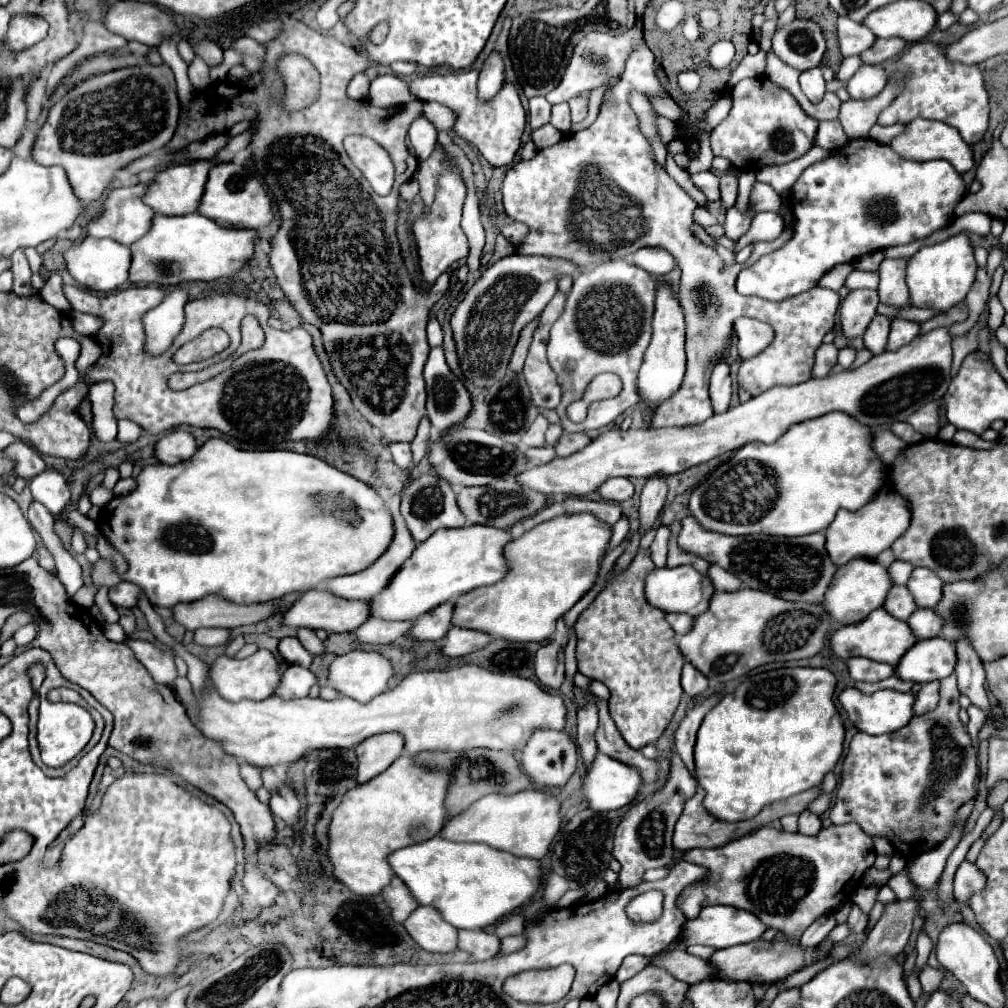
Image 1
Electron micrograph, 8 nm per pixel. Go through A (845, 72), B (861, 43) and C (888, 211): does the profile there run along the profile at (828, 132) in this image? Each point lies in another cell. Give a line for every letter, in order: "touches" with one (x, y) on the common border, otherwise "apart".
A: apart
B: apart
C: touches (842, 147)

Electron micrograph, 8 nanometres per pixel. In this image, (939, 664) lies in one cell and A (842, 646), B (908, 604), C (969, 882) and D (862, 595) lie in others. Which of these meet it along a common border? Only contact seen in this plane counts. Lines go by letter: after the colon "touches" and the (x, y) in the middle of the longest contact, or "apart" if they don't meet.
A: touches (905, 651)
B: apart
C: apart
D: apart

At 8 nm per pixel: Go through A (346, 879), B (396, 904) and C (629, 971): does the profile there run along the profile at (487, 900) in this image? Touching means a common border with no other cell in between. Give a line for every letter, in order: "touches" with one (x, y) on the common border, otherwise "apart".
A: touches (404, 847)
B: touches (407, 889)
C: apart

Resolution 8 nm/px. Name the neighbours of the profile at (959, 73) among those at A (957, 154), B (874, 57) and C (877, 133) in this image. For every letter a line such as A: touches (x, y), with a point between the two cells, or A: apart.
A: touches (944, 123)
B: touches (903, 51)
C: touches (892, 124)

